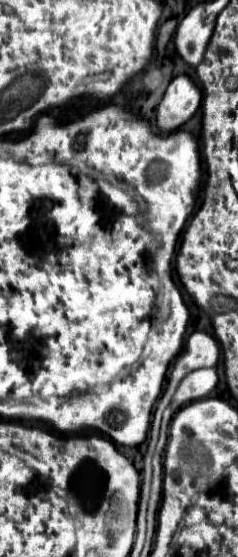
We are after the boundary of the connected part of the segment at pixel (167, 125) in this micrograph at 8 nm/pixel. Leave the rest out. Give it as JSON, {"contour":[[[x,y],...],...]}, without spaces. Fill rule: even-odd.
{"contour":[[[189,75],[175,77],[169,83],[169,87],[155,111],[159,131],[171,133],[171,131],[179,129],[183,123],[187,123],[195,115],[199,105],[201,105],[201,91],[191,81],[191,77]]]}

